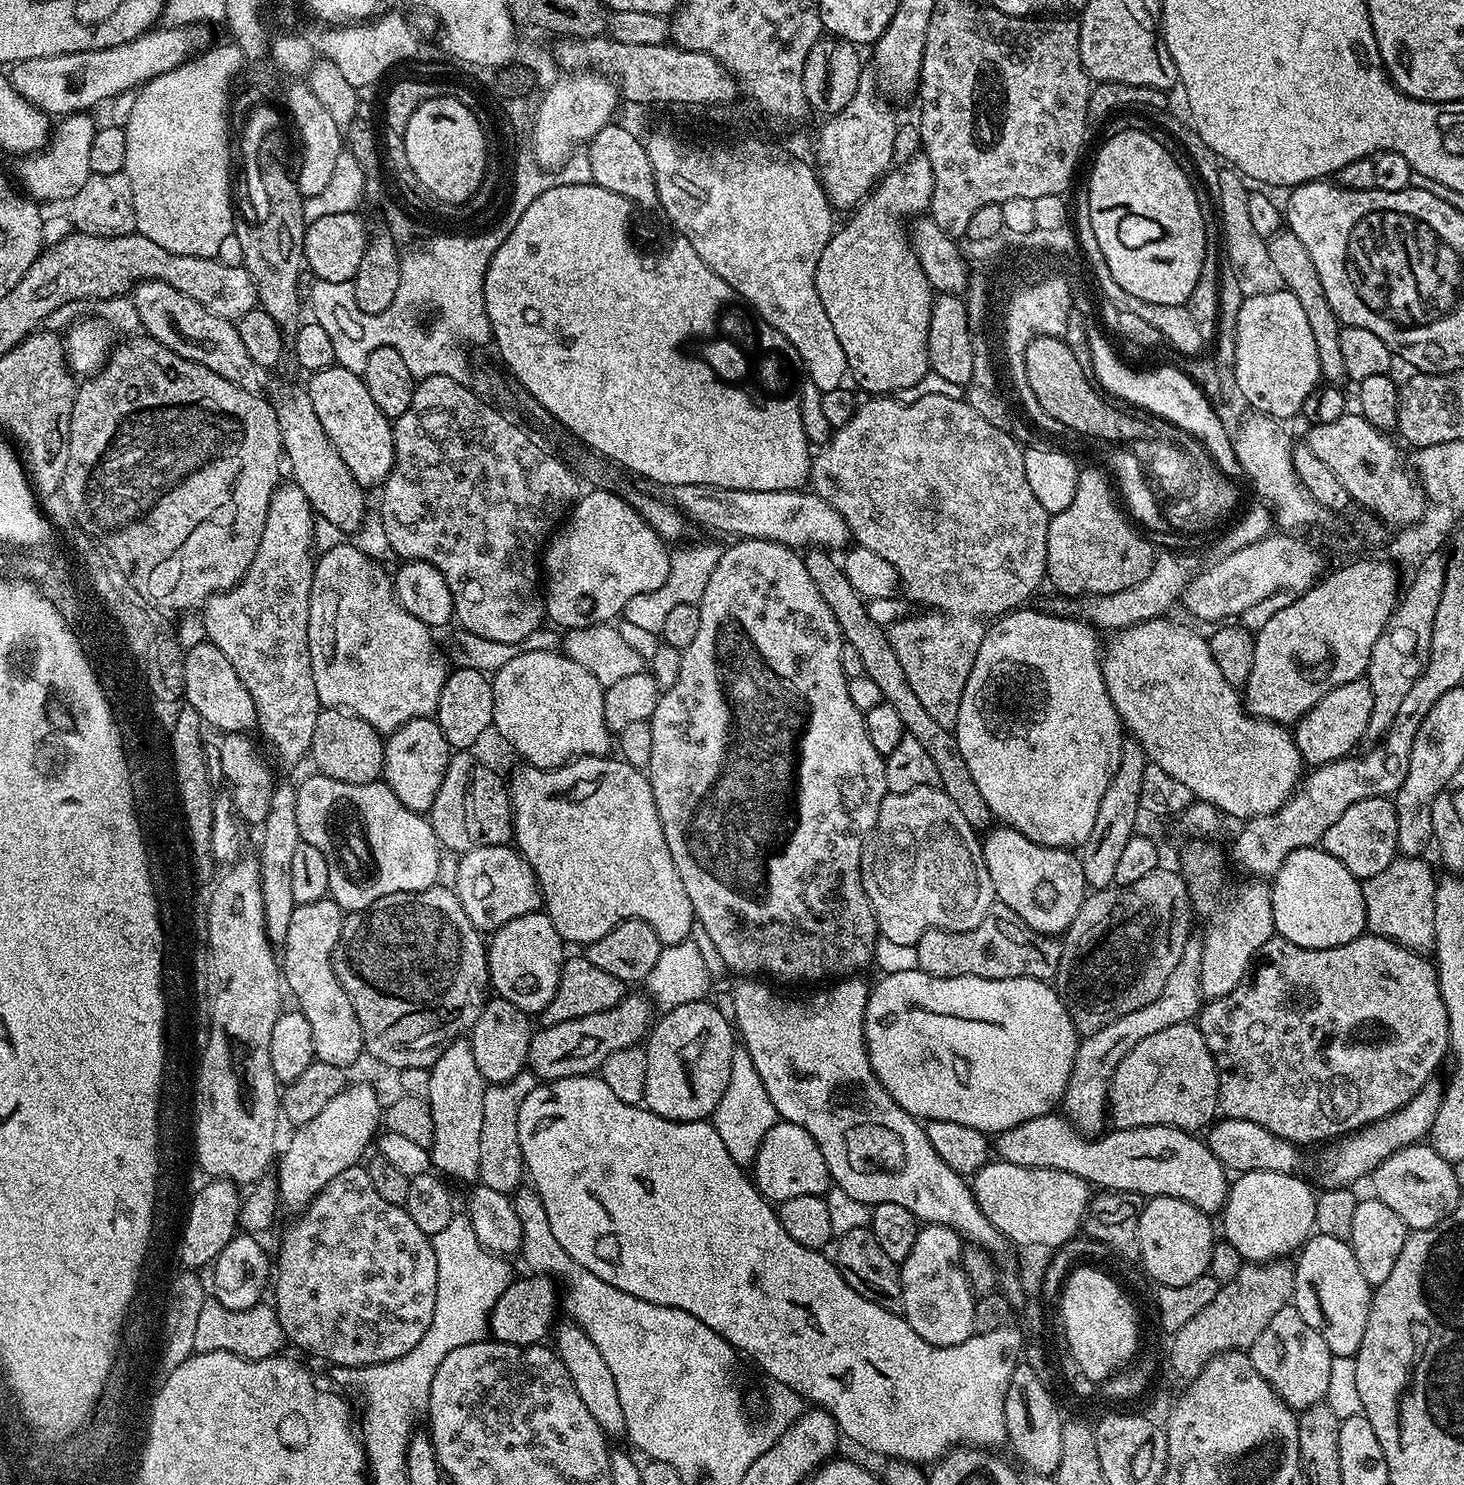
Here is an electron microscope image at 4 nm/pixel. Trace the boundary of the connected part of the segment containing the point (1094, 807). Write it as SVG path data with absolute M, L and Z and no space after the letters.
M1021 606L999 617L985 631L982 646L978 646L978 658L974 658L974 666L970 670L970 678L966 678L966 690L962 690L958 722L954 729L956 741L958 750L962 750L962 758L966 758L966 766L970 766L970 774L982 798L986 798L986 806L990 806L993 817L1001 825L1018 830L1018 834L1026 834L1030 842L1038 842L1042 846L1076 850L1088 841L1090 830L1094 830L1094 817L1098 815L1102 794L1106 794L1106 786L1110 786L1110 778L1114 778L1118 770L1122 746L1126 739L1126 729L1114 710L1114 702L1110 702L1101 660L1102 640L1100 644L1096 636L1100 637L1097 629L1082 620L1052 615L1047 610L1035 612L1032 606Z

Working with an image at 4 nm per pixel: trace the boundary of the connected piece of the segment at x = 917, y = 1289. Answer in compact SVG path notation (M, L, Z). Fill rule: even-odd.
M924 1224L918 1238L914 1238L914 1250L900 1265L902 1278L903 1317L909 1326L934 1346L958 1346L976 1332L974 1306L977 1297L960 1265L962 1237L941 1224Z

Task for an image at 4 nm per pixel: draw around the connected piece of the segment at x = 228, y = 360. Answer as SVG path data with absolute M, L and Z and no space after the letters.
M144 280L133 287L130 299L136 308L139 327L153 340L190 362L206 366L206 370L214 370L214 374L222 374L226 382L234 382L243 388L253 387L254 365L250 354L246 354L242 338L238 338L238 334L228 326L216 326L220 328L208 332L208 311L199 302L194 302L194 298L174 290L174 286L166 286L166 282L161 280Z

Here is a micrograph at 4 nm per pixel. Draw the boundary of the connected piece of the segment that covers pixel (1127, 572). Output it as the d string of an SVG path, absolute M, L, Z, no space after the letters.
M1100 466L1093 467L1080 468L1078 490L1074 490L1070 506L1055 513L1048 521L1046 580L1061 596L1104 595L1126 590L1150 574L1157 557L1147 540L1149 537L1139 536L1140 532L1118 503L1113 481L1107 472Z

